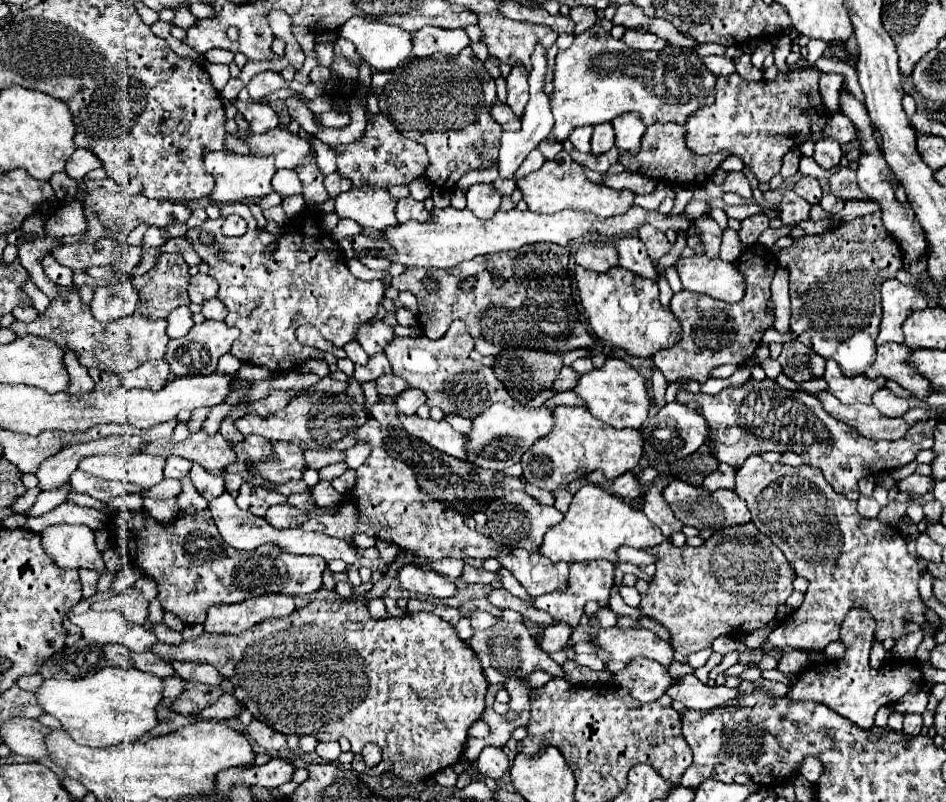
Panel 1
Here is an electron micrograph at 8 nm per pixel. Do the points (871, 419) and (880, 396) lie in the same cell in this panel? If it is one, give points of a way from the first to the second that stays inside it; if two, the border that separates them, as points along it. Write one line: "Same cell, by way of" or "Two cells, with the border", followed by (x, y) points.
Two cells, with the border (872, 404), (880, 412), (880, 415), (891, 418), (901, 417), (906, 411), (911, 409)

